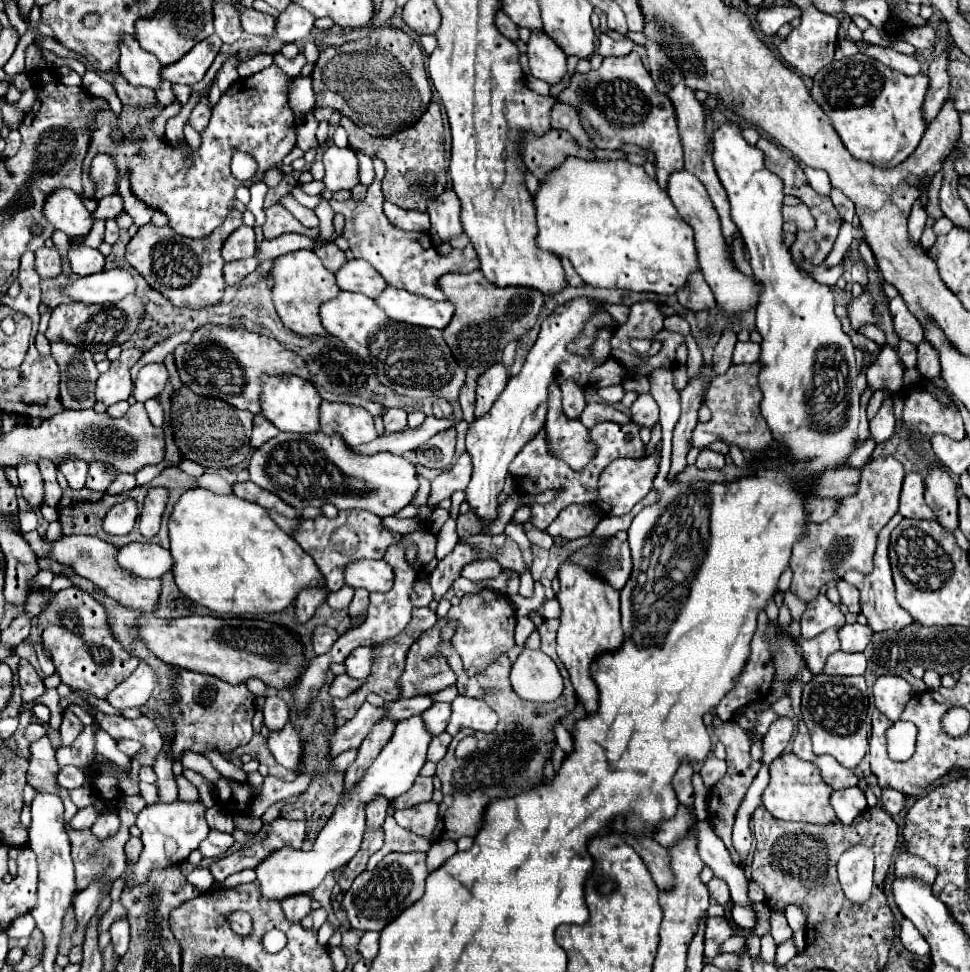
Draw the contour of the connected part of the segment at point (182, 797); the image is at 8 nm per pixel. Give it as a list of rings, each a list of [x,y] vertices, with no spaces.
[[[178,777],[178,787],[180,787],[180,793],[178,793],[178,801],[186,801],[186,803],[192,803],[192,801],[198,801],[198,793],[196,793],[196,787],[186,779],[186,777]]]

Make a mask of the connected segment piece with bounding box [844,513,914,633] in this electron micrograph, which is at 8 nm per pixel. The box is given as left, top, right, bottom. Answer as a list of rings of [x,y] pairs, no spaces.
[[[896,513],[890,523],[880,531],[878,535],[878,547],[876,547],[876,555],[874,555],[874,571],[864,575],[860,571],[846,571],[844,575],[844,581],[848,581],[850,585],[854,585],[858,591],[860,591],[860,607],[862,607],[862,613],[864,617],[868,619],[868,625],[880,633],[880,631],[896,631],[896,629],[902,629],[910,623],[914,623],[914,619],[898,605],[896,597],[894,597],[894,583],[892,583],[892,571],[890,571],[890,561],[888,561],[888,539],[890,539],[890,533],[892,529],[902,521],[902,515]]]

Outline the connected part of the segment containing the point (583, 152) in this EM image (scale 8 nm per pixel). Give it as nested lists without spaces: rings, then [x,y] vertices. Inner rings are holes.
[[[550,129],[542,137],[528,137],[524,143],[524,163],[528,171],[538,179],[544,181],[544,177],[562,165],[566,157],[580,157],[580,159],[592,159],[596,161],[596,155],[588,149],[582,149],[576,139],[568,131]]]

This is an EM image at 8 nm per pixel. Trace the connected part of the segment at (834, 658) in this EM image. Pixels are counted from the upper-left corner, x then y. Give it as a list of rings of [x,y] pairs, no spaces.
[[[836,651],[826,659],[824,673],[828,675],[864,675],[866,657],[864,653],[844,653]]]

